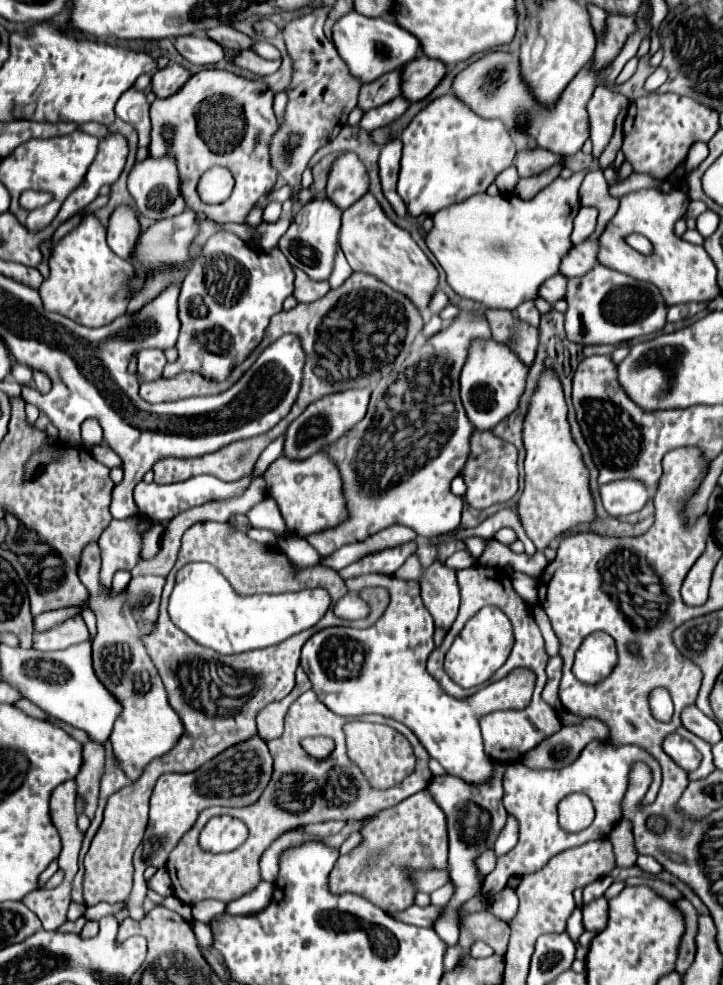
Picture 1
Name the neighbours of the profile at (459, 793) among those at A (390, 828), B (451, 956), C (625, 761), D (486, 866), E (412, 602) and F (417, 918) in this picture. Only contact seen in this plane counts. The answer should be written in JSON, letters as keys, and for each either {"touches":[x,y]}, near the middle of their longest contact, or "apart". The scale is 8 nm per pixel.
{"A":{"touches":[446,824]},"B":{"touches":[458,934]},"C":{"touches":[502,791]},"D":{"touches":[475,863]},"E":{"touches":[472,782]},"F":{"touches":[436,918]}}

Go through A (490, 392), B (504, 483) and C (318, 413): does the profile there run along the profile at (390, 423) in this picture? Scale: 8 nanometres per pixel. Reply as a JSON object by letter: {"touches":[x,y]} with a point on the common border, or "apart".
{"A":{"touches":[459,381]},"B":{"touches":[469,453]},"C":{"touches":[354,424]}}

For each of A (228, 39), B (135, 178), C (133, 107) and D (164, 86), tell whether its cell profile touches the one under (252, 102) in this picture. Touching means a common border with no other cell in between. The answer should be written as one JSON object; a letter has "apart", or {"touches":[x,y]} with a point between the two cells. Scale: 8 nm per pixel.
{"A":"apart","B":{"touches":[178,172]},"C":{"touches":[150,126]},"D":{"touches":[176,90]}}

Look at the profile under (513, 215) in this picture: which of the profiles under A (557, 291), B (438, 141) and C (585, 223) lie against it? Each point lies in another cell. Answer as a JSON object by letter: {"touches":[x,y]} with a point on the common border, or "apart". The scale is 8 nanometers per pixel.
{"A":{"touches":[543,282]},"B":{"touches":[458,203]},"C":{"touches":[572,226]}}

